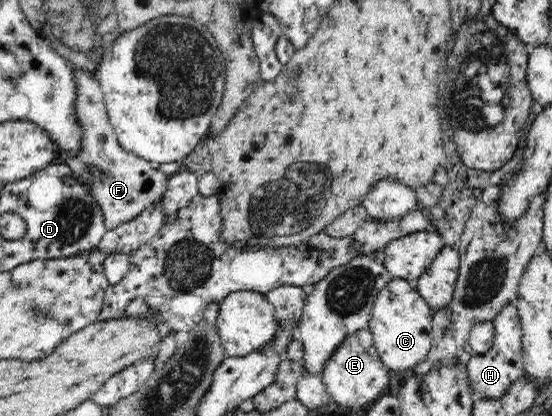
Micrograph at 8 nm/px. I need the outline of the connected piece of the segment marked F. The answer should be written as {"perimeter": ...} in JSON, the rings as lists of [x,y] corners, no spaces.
{"perimeter":[[[80,69],[74,70],[74,77],[77,83],[77,118],[83,129],[82,149],[80,149],[78,155],[69,157],[67,165],[70,167],[70,170],[74,171],[74,176],[80,182],[86,184],[86,186],[90,185],[92,196],[98,202],[102,214],[104,214],[106,228],[112,230],[122,223],[136,219],[138,215],[144,213],[145,209],[158,204],[162,205],[169,177],[156,169],[155,165],[130,154],[122,148],[113,125],[109,122],[100,82],[94,76],[86,71],[82,72]]]}

